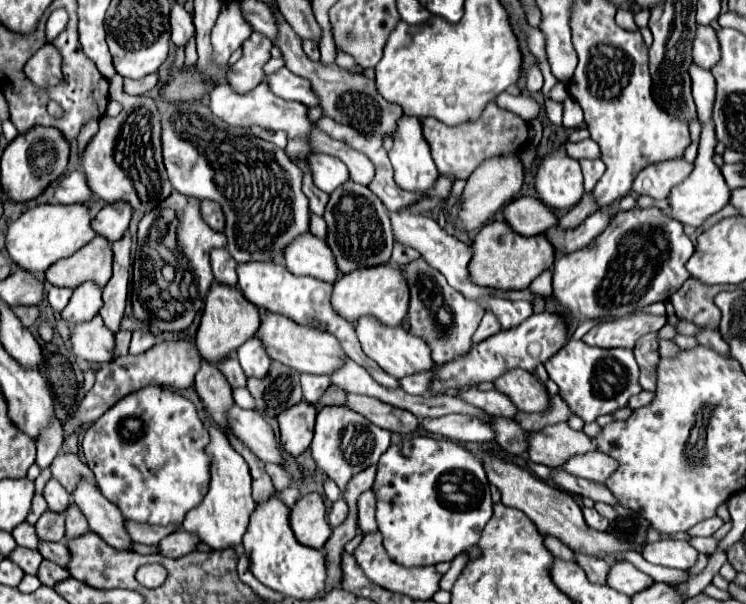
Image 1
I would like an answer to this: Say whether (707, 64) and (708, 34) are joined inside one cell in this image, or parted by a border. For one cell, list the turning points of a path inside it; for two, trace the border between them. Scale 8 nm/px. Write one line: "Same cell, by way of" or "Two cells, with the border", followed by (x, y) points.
Same cell, by way of (714, 49)

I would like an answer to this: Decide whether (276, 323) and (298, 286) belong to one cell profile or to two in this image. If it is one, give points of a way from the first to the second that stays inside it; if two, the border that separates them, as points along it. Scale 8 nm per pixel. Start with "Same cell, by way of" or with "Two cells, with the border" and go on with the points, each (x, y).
Two cells, with the border (264, 312), (283, 314), (300, 326), (314, 327), (324, 332), (329, 332), (338, 339), (342, 350), (346, 353), (346, 357)

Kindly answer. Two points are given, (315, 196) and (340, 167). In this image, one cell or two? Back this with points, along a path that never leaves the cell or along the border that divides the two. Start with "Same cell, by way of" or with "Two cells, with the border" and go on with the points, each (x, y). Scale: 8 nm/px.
Two cells, with the border (306, 159), (307, 167), (309, 167), (310, 169), (311, 179), (313, 180), (313, 183), (320, 190), (327, 192), (329, 195)

